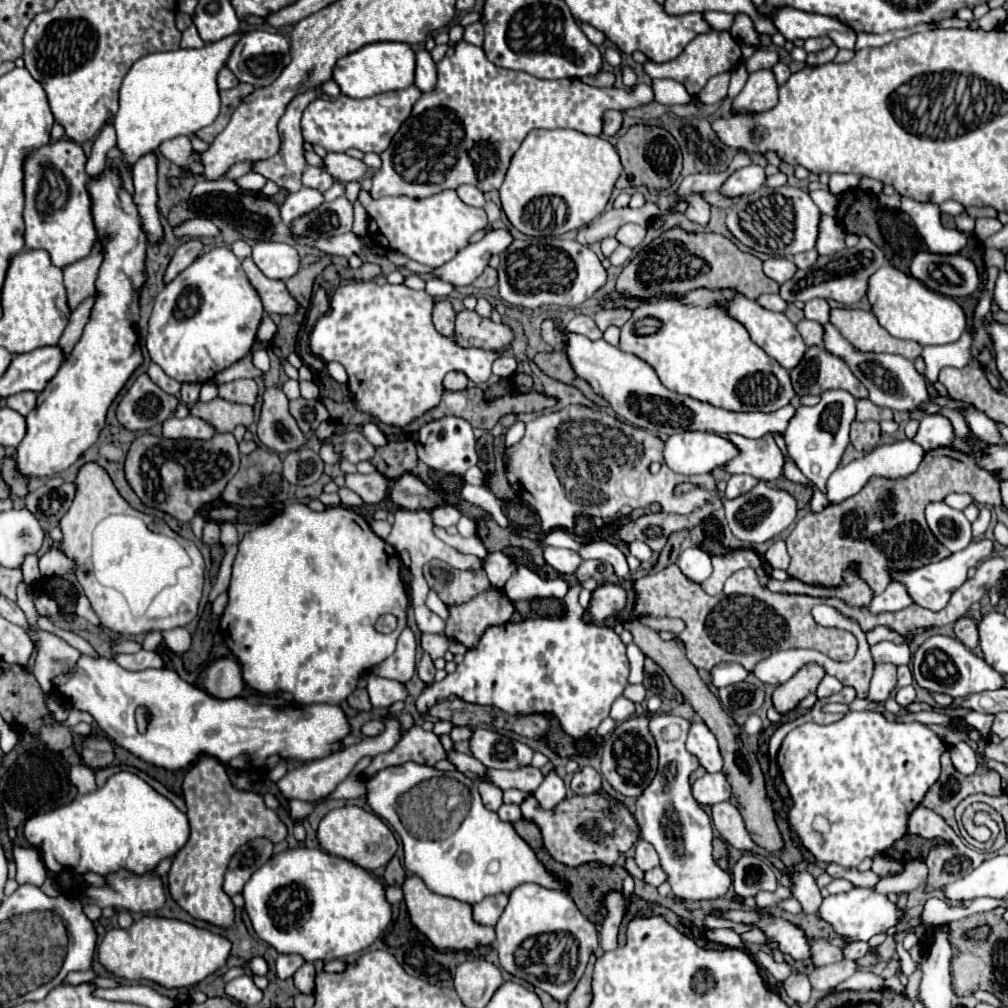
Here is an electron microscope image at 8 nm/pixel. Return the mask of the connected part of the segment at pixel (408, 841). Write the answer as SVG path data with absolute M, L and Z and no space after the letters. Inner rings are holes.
M407 762L377 772L373 778L367 778L365 784L367 802L373 812L385 818L403 840L405 868L417 874L435 894L451 896L467 904L477 904L489 894L509 894L525 882L535 882L551 890L567 888L565 880L559 880L543 866L533 848L515 832L513 824L501 822L495 812L483 806L477 784L463 774L439 772L431 766ZM403 792L413 792L415 796L415 808L411 804L411 812L405 816L409 820L403 820L403 816L395 810L395 804Z

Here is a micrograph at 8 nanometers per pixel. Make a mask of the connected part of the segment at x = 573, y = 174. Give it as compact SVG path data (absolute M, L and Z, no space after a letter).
M531 130L515 152L507 170L505 182L499 188L502 209L509 222L527 236L561 236L569 230L579 230L597 218L613 192L613 186L621 174L621 162L617 150L599 136L587 136L577 130Z

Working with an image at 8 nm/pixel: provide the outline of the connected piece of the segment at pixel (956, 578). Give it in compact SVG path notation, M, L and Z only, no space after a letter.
M981 540L981 542L971 542L965 550L951 554L939 562L931 562L927 566L921 568L909 568L909 570L891 570L891 580L899 582L907 588L911 600L915 604L919 604L921 608L939 612L949 604L949 598L953 596L953 592L967 580L967 570L977 566L979 562L983 562L985 558L989 558L993 552L993 542L991 540Z

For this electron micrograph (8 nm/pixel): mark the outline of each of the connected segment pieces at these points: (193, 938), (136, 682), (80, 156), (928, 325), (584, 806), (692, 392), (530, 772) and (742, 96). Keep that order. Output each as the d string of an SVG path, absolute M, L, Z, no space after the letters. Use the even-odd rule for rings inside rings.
M143 916L131 928L113 928L105 932L99 946L99 960L117 978L153 980L165 988L189 988L225 966L231 942L207 928L161 916Z
M81 654L75 668L69 674L59 674L51 680L53 688L69 702L71 708L89 712L99 728L115 740L125 750L133 752L145 762L151 762L155 766L167 768L167 770L179 770L187 768L197 754L213 754L213 758L221 758L221 762L229 762L231 758L239 754L253 756L255 764L261 766L263 760L271 754L279 754L283 758L295 758L295 760L317 760L325 754L331 754L333 750L341 748L341 738L349 734L349 724L339 706L331 704L313 704L305 710L299 706L289 708L273 708L267 704L249 704L243 698L231 698L231 700L217 700L211 698L207 692L203 692L197 686L187 684L177 676L175 670L159 668L159 670L143 670L143 672L129 672L121 668L115 660L107 658L93 658L87 654ZM147 706L151 712L151 722L145 734L139 734L135 726L135 708Z
M67 138L31 150L23 162L25 246L47 250L51 262L59 268L89 256L97 238L85 164L87 156L83 148Z
M891 264L881 266L873 276L869 276L867 300L879 324L891 336L901 340L913 340L921 346L949 344L955 342L965 330L965 314L953 298L929 290L925 284L917 282L917 278L903 274Z
M603 790L585 796L565 798L563 806L559 804L555 810L543 810L535 796L527 796L521 802L523 818L535 822L543 836L543 846L547 852L561 864L581 866L589 862L597 862L601 866L613 866L619 856L623 856L639 838L639 826L629 812L629 808L605 796Z
M693 290L687 292L683 304L675 300L661 300L653 304L643 304L633 310L629 322L621 328L621 342L619 350L635 354L637 358L645 360L659 376L661 384L677 394L691 396L701 402L709 402L713 406L735 410L735 412L749 412L749 410L779 410L791 402L795 396L789 372L781 368L781 364L773 364L773 358L767 356L757 344L751 342L747 330L727 316L725 310L717 308L717 298L733 296L731 290Z
M523 766L517 770L487 770L485 782L499 786L501 790L519 788L525 792L535 792L541 784L543 774L533 766Z
M757 70L749 74L745 88L733 100L735 112L761 112L777 104L777 80L773 70Z

